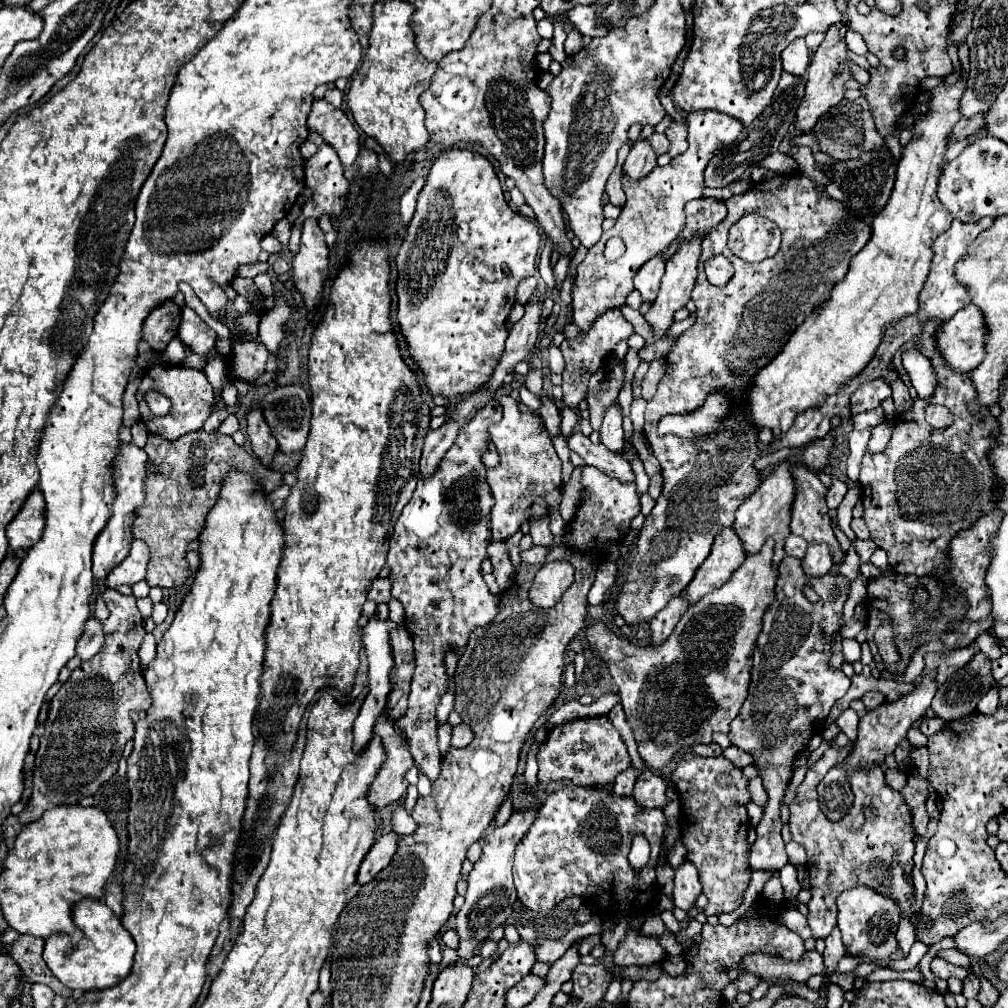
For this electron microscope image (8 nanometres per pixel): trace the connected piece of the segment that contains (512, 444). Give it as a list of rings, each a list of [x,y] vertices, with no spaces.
[[[500,396],[498,402],[502,406],[502,420],[492,424],[490,440],[496,446],[500,464],[496,468],[488,468],[486,472],[490,492],[496,500],[496,506],[490,514],[490,542],[506,542],[526,520],[552,514],[558,510],[562,500],[562,462],[556,456],[540,416],[530,410],[520,410],[518,400],[512,396]]]

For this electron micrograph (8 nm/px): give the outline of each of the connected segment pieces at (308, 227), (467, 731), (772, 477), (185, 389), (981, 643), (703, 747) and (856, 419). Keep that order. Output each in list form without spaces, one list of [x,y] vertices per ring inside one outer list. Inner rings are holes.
[[[308,218],[302,230],[300,252],[292,262],[292,280],[308,310],[318,308],[322,302],[324,280],[328,278],[328,256],[324,232],[314,218]]]
[[[458,724],[452,730],[452,746],[456,748],[464,748],[472,742],[472,728],[468,728],[468,724]]]
[[[788,462],[780,464],[778,468],[774,468],[774,472],[770,472],[762,480],[758,490],[738,508],[736,520],[734,520],[734,526],[732,526],[734,532],[738,532],[746,554],[760,552],[766,538],[774,538],[774,558],[772,558],[774,570],[778,568],[778,564],[786,556],[784,542],[790,536],[790,528],[788,528],[790,526],[790,506],[792,506],[792,498],[794,498],[794,480],[792,480],[792,474],[790,474],[790,466],[792,464],[788,464]]]
[[[160,362],[158,366],[154,366],[152,370],[148,370],[142,378],[140,390],[138,390],[138,402],[140,402],[140,414],[142,420],[146,422],[148,428],[157,428],[153,434],[158,434],[166,440],[176,440],[188,432],[199,431],[206,418],[210,416],[210,406],[214,402],[214,390],[212,384],[208,382],[206,374],[202,370],[186,370],[186,368],[178,368],[178,366],[164,366],[166,362]],[[148,390],[156,390],[156,392],[164,392],[164,396],[168,396],[168,400],[172,402],[172,408],[168,412],[168,416],[152,416],[152,410],[148,408],[148,404],[144,402],[144,392]]]
[[[982,632],[978,638],[976,638],[976,646],[980,652],[984,652],[990,660],[996,660],[1002,656],[998,644],[996,644],[996,638],[992,638],[988,632]]]
[[[712,742],[712,744],[692,744],[692,750],[700,756],[716,756],[716,754],[722,754],[722,748]]]
[[[878,406],[870,412],[862,412],[862,414],[854,414],[852,416],[852,422],[854,422],[854,428],[856,430],[866,430],[866,428],[874,428],[878,424],[882,424],[886,420],[884,416],[884,410]]]

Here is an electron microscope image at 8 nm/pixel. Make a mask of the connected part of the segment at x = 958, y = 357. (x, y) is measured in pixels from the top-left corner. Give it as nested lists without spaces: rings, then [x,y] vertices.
[[[968,304],[952,320],[944,322],[936,334],[936,350],[954,372],[972,372],[984,360],[984,318],[982,312]]]

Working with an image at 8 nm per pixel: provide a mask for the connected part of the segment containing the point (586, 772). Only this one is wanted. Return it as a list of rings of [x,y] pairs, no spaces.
[[[606,716],[594,718],[576,718],[558,728],[552,728],[548,740],[538,752],[538,780],[540,786],[552,786],[560,782],[572,784],[592,784],[592,786],[608,786],[614,778],[628,770],[630,756],[626,744],[618,730],[610,724]]]

